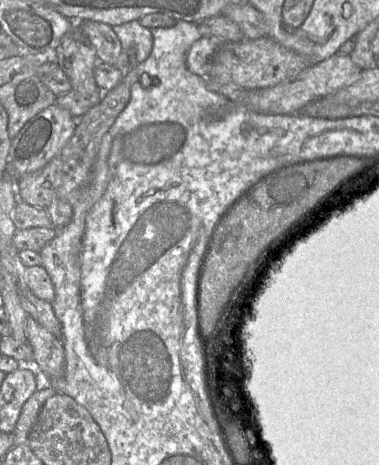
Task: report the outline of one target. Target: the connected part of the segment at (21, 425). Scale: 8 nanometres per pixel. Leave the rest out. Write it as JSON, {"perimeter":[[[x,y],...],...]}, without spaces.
{"perimeter":[[[53,388],[37,390],[23,405],[16,427],[13,431],[15,446],[27,444],[30,433],[45,401],[57,394]]]}

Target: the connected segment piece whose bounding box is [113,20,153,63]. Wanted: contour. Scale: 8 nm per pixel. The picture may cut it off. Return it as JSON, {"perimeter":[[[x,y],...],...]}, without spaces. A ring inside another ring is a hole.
{"perimeter":[[[133,20],[113,27],[122,49],[136,49],[137,62],[143,62],[151,54],[153,48],[153,35],[149,28],[144,27],[137,20]]]}

